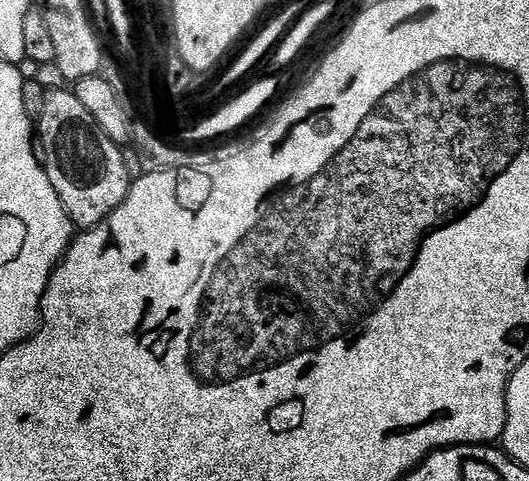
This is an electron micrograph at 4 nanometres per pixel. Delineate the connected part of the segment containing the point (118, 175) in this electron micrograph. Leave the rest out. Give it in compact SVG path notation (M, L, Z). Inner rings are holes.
M53 89L45 97L41 105L41 118L36 118L35 133L39 138L39 156L45 167L47 179L51 179L51 187L59 195L69 218L77 227L95 227L100 221L105 221L123 203L123 199L130 191L131 176L125 166L122 146L117 145L95 123L91 111L79 103L76 92L65 89Z

